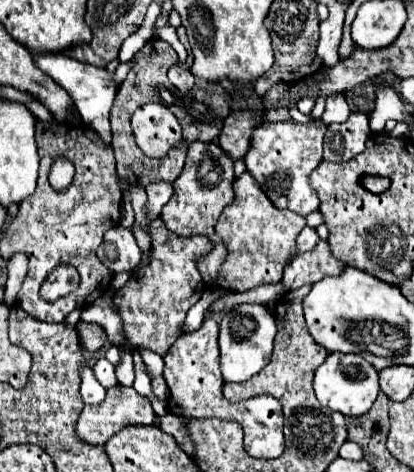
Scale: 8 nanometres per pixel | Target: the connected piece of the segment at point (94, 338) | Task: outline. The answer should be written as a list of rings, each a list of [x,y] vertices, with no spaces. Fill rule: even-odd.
[[[78,323],[76,325],[80,341],[90,349],[90,351],[98,351],[104,343],[106,343],[106,333],[100,325],[96,323]]]

